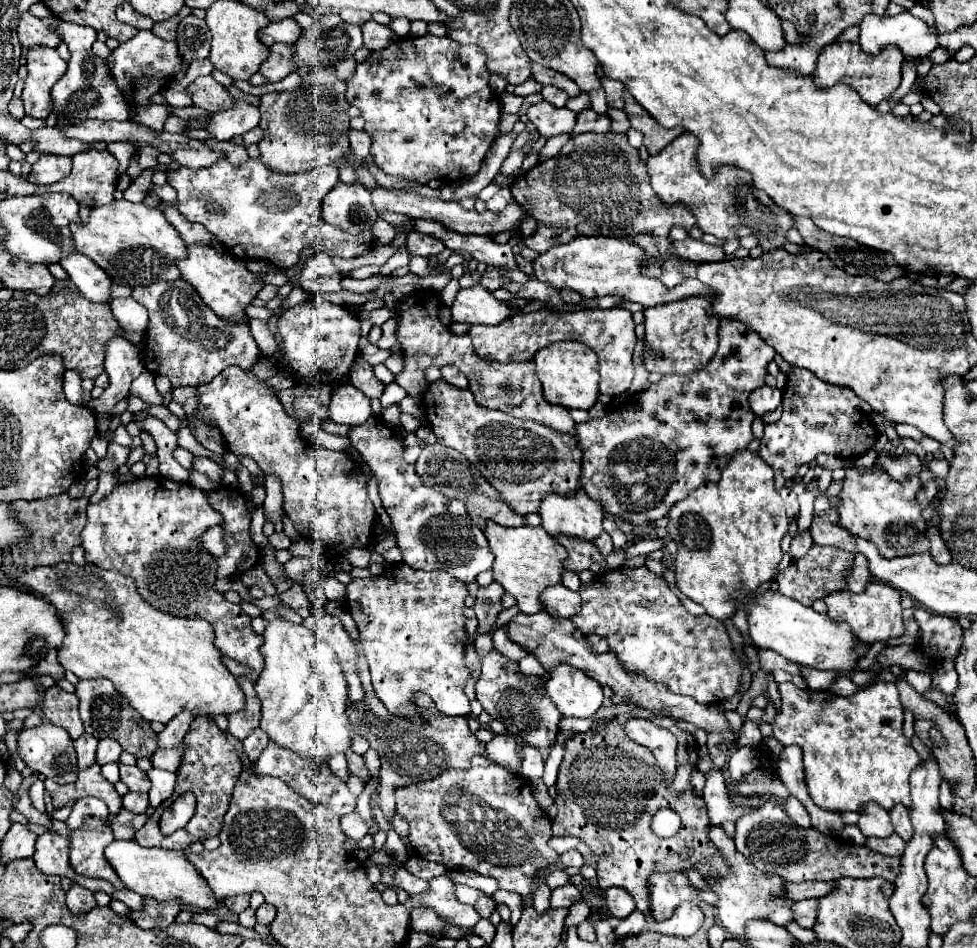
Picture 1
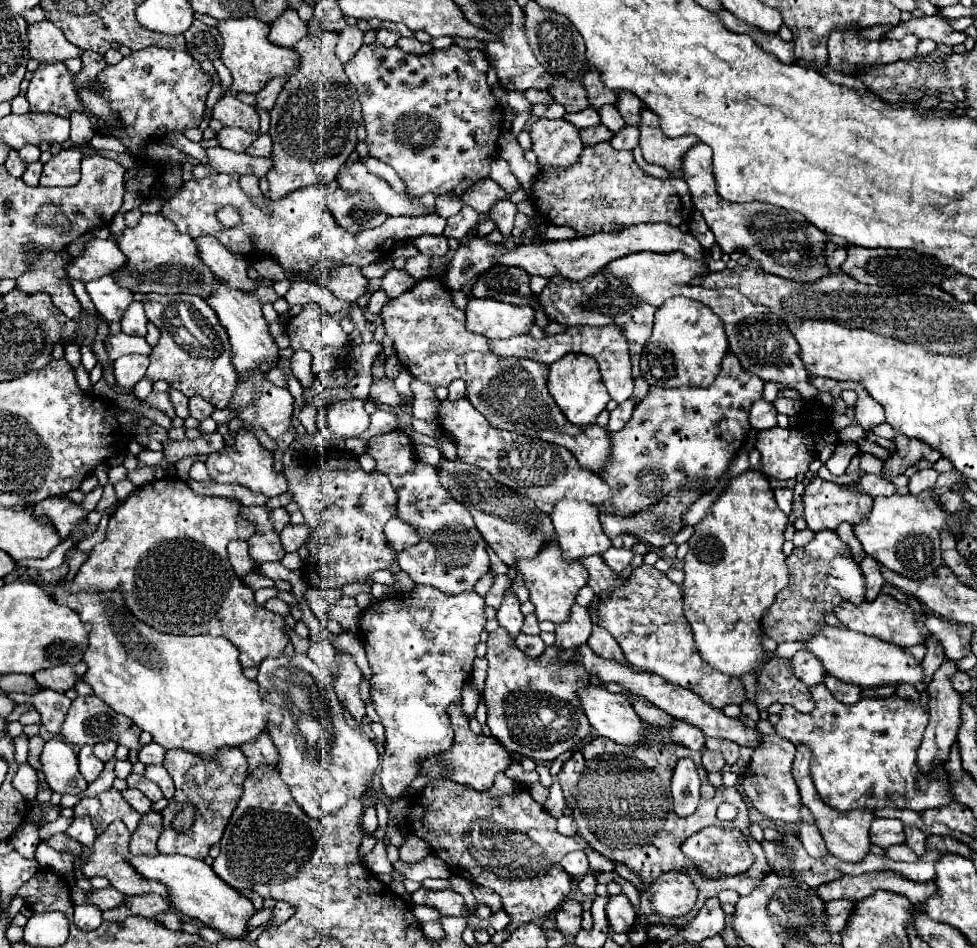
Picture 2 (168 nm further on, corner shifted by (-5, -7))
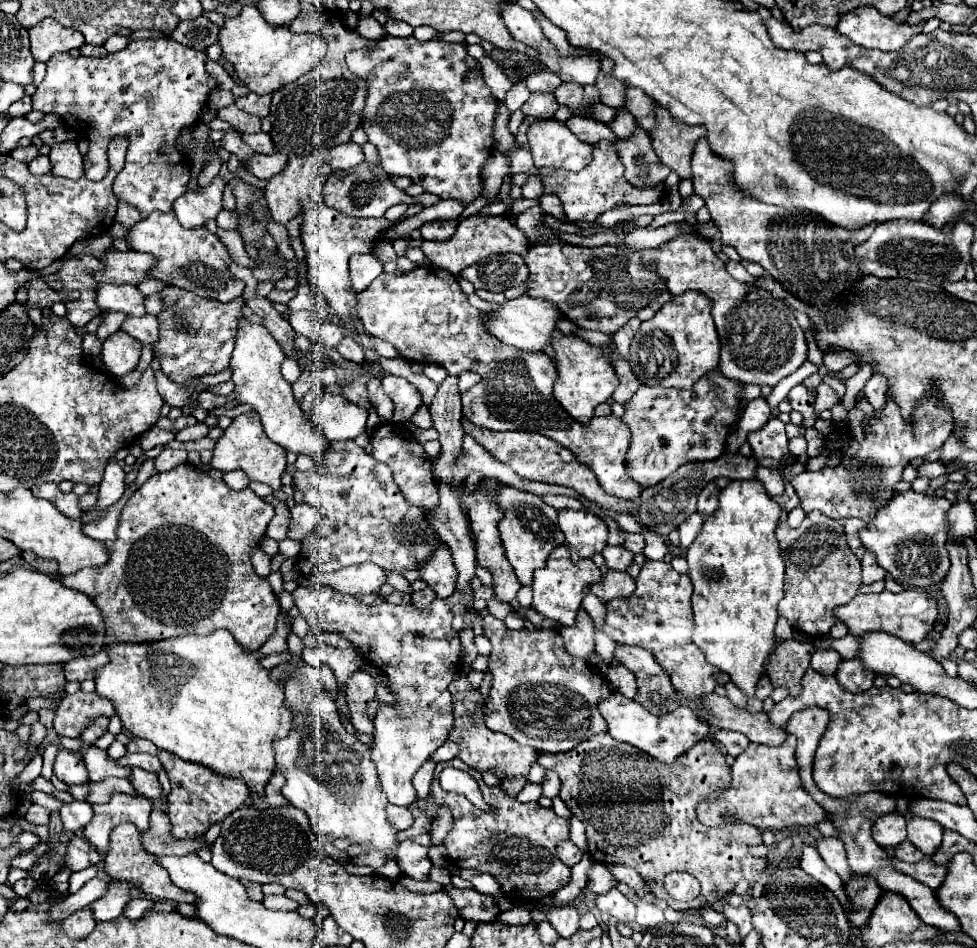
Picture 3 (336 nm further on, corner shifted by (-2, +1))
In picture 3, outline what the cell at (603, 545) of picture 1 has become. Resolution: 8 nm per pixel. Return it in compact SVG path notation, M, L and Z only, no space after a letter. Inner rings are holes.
M606 546L606 548L602 550L602 556L604 556L608 568L620 570L620 572L624 572L624 570L628 568L628 564L632 562L632 558L634 558L634 554L628 552L628 550L622 548L622 546Z

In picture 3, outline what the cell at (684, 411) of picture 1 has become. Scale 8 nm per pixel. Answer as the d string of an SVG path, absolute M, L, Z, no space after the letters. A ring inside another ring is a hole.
M714 368L692 390L642 384L624 406L626 412L622 422L632 432L632 444L626 454L626 472L644 490L670 476L680 464L718 458L724 452L730 426L740 420L746 402L744 384L726 378L720 368Z

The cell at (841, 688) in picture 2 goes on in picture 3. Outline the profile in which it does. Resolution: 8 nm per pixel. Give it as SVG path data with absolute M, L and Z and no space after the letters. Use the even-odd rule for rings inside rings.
M844 660L834 676L836 680L840 680L840 686L850 694L866 692L872 688L874 682L872 672L864 672L864 668L860 668L860 660Z

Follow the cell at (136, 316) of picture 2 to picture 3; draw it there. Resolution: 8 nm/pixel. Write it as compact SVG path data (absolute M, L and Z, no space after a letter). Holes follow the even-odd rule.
M150 314L140 316L140 318L128 316L120 328L142 344L154 344L158 336L158 320L156 316L150 316Z

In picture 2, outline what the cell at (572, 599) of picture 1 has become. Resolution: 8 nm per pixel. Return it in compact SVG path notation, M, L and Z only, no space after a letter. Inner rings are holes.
M575 604L571 608L571 616L565 624L559 624L557 630L555 630L555 636L557 636L557 646L563 648L563 650L571 650L571 648L577 648L579 644L585 644L587 638L591 636L591 618L589 618L589 612L587 608Z

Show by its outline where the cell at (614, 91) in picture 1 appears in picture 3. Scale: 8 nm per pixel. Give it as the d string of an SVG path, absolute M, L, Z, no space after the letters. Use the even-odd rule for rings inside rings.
M628 88L624 108L636 118L638 126L642 126L644 130L654 128L654 100L646 92L642 92L640 88Z

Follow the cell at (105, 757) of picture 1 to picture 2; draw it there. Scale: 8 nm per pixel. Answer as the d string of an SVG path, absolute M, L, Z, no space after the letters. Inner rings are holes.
M107 740L107 742L99 742L99 744L95 744L95 746L93 746L93 752L95 752L95 756L97 756L99 760L107 762L107 760L115 754L115 748L117 748L117 744L111 742L111 740Z

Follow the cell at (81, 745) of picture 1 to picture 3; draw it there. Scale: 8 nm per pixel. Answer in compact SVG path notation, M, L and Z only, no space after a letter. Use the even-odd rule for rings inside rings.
M84 746L82 748L82 760L88 768L88 776L90 782L98 782L102 778L108 776L118 776L118 778L128 778L130 768L128 766L120 766L116 760L112 760L104 750L96 748L96 746Z

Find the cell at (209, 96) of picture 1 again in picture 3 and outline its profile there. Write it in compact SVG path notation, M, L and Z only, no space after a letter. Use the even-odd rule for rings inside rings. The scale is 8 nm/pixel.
M236 104L220 108L218 110L218 118L230 122L232 128L242 132L242 134L256 134L256 132L260 132L260 118L240 110Z

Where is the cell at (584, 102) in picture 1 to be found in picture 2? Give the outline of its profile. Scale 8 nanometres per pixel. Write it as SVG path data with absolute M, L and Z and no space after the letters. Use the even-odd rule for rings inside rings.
M585 108L583 112L577 112L577 114L565 114L563 118L577 128L591 128L591 126L597 126L601 122L595 108Z

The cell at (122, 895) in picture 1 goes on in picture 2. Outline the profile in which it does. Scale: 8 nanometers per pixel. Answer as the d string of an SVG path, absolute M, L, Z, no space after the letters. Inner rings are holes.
M109 886L105 890L93 890L91 896L87 898L87 902L99 906L101 910L111 910L111 908L117 908L119 904L123 904L123 898L125 898L125 894L121 894L113 886Z

